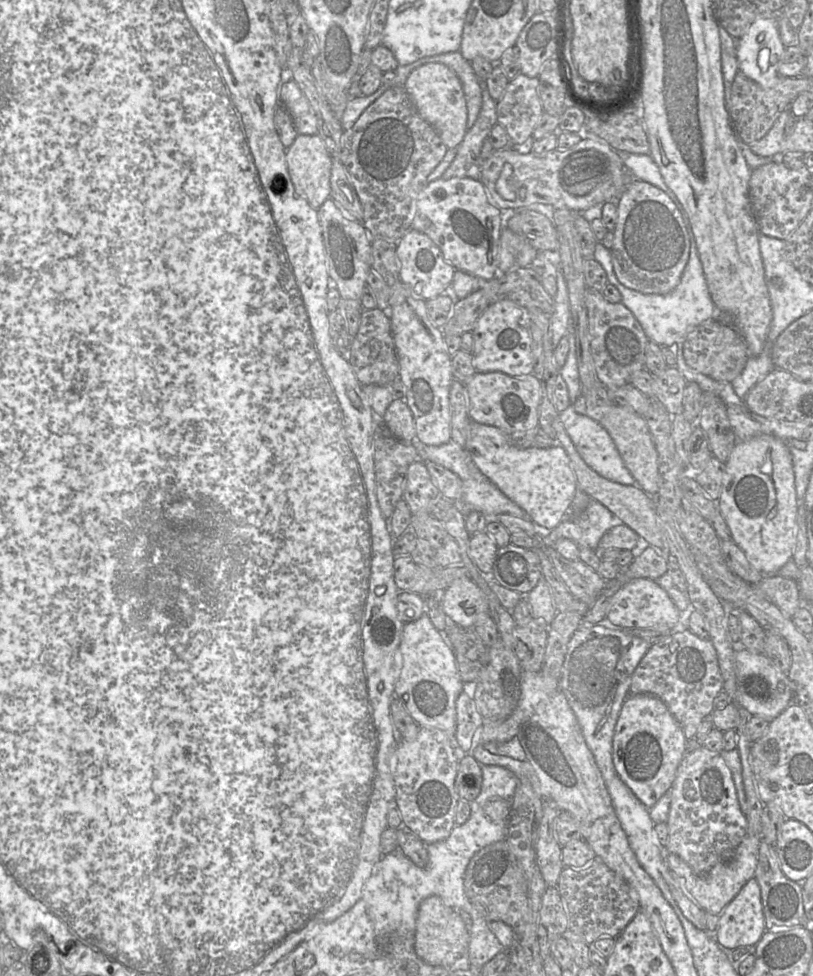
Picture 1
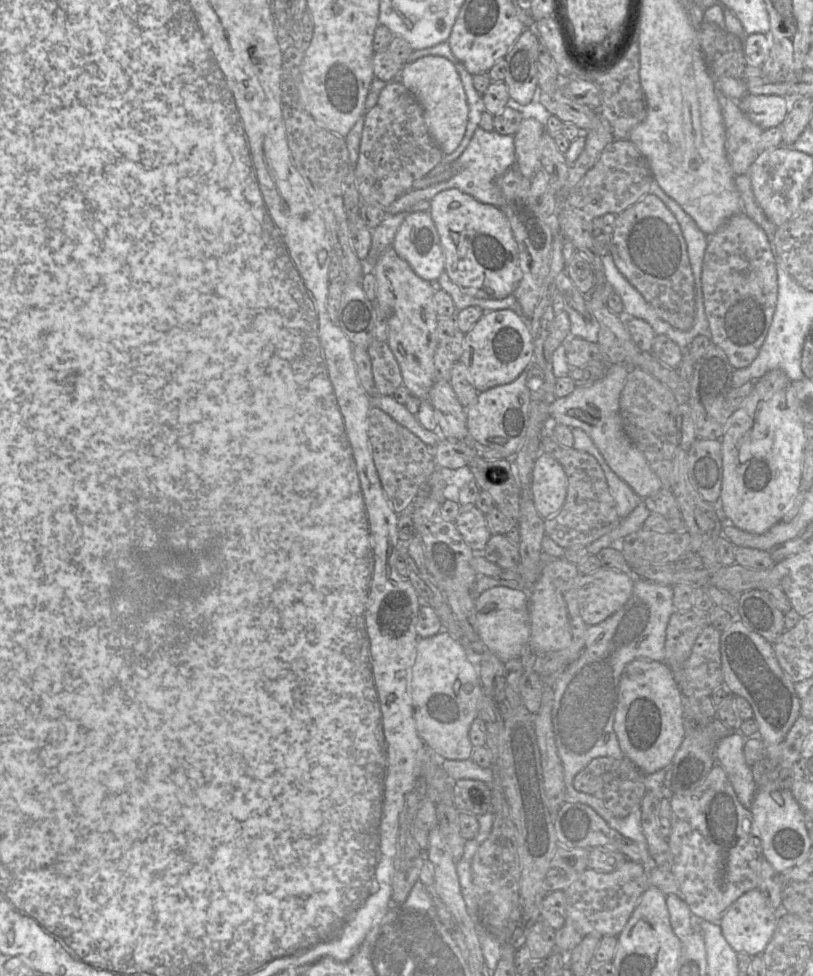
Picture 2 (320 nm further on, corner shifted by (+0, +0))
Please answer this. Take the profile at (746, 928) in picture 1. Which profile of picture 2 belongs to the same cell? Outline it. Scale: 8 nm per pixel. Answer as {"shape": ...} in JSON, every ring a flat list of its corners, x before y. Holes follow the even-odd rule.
{"shape":[[751,889,738,897,724,912,719,925,727,943,736,952,744,952,751,957,761,955,771,940,776,927,778,911,767,902,759,889]]}

